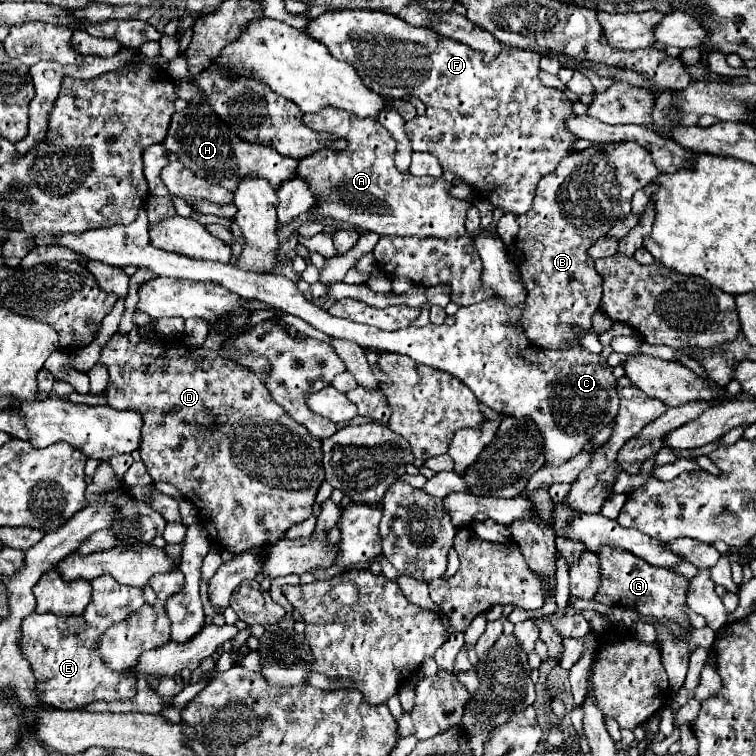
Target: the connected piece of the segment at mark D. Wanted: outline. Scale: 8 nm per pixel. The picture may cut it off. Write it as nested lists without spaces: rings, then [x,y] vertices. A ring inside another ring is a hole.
[[[114,335],[112,341],[102,349],[100,361],[108,367],[110,373],[110,383],[108,389],[104,391],[108,397],[108,405],[114,409],[136,409],[144,415],[144,427],[142,427],[142,445],[140,445],[140,455],[142,455],[142,463],[146,465],[148,473],[152,475],[154,481],[164,481],[174,485],[188,501],[192,501],[198,507],[198,515],[202,525],[208,529],[210,539],[214,541],[214,545],[218,545],[220,549],[228,549],[234,555],[252,549],[260,543],[272,543],[272,541],[280,541],[284,537],[284,533],[296,525],[302,523],[304,519],[308,519],[312,515],[312,505],[316,499],[316,493],[324,481],[324,469],[322,469],[322,441],[312,437],[308,433],[308,429],[304,429],[300,423],[296,423],[292,417],[286,415],[286,411],[272,399],[272,395],[268,393],[266,385],[244,365],[232,363],[228,359],[222,359],[216,351],[208,353],[204,361],[196,363],[196,359],[190,357],[190,349],[182,343],[176,341],[176,345],[168,345],[164,341],[154,341],[154,343],[144,343],[140,341],[138,345],[134,345],[126,335]]]

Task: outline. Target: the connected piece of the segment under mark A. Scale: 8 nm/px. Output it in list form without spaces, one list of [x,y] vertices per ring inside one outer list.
[[[328,107],[320,113],[304,115],[304,125],[308,125],[314,131],[336,133],[348,143],[344,151],[320,149],[318,153],[310,157],[300,159],[296,175],[304,177],[312,193],[316,195],[318,203],[312,207],[312,211],[316,211],[320,219],[334,219],[338,223],[350,223],[358,231],[374,231],[378,235],[400,235],[400,237],[404,235],[416,235],[416,237],[462,237],[466,235],[464,221],[466,221],[466,211],[470,209],[470,203],[450,197],[448,191],[452,183],[440,177],[414,177],[410,173],[400,173],[394,167],[396,141],[376,119],[358,119],[348,111]]]

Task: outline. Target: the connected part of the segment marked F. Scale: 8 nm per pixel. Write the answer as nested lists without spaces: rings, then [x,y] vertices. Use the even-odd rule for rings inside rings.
[[[344,9],[344,11],[328,11],[316,19],[310,21],[308,25],[308,31],[306,31],[310,37],[314,37],[316,41],[322,41],[328,51],[332,53],[332,57],[336,57],[338,61],[346,61],[350,65],[356,67],[360,79],[364,81],[366,87],[370,87],[372,91],[376,91],[378,95],[382,97],[418,97],[424,105],[426,105],[426,113],[422,117],[414,117],[412,121],[406,121],[404,125],[404,131],[412,143],[412,149],[414,151],[428,151],[428,153],[434,153],[442,165],[442,171],[452,171],[456,179],[464,181],[466,185],[470,185],[476,195],[484,197],[484,199],[490,199],[494,207],[502,209],[504,213],[514,213],[514,215],[524,215],[530,205],[532,205],[532,199],[534,199],[534,191],[536,191],[536,183],[546,177],[548,173],[554,173],[558,163],[572,155],[574,153],[574,143],[576,139],[572,137],[572,133],[568,133],[568,129],[564,129],[564,121],[568,117],[574,115],[572,111],[572,101],[562,93],[562,91],[556,91],[556,89],[548,89],[542,85],[540,81],[540,55],[534,53],[534,51],[524,51],[524,49],[504,49],[496,59],[492,59],[490,63],[484,61],[484,53],[480,51],[474,51],[472,47],[464,45],[464,43],[458,43],[458,41],[450,41],[448,37],[440,37],[436,31],[428,29],[428,27],[414,27],[414,25],[408,25],[406,21],[402,21],[400,17],[394,17],[390,13],[380,13],[380,11],[366,11],[366,9]]]

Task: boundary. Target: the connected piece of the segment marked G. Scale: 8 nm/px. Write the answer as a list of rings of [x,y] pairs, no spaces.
[[[598,549],[596,555],[600,557],[600,589],[596,591],[594,601],[610,607],[630,607],[638,613],[654,615],[658,619],[672,617],[684,629],[690,629],[690,621],[684,615],[686,591],[690,581],[686,581],[682,575],[676,575],[670,569],[656,569],[654,565],[640,561],[640,557],[624,553],[624,549]]]

